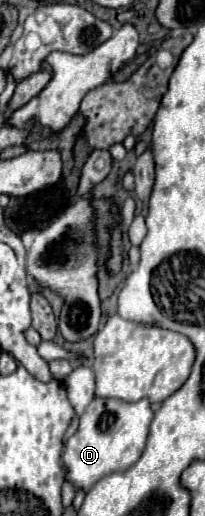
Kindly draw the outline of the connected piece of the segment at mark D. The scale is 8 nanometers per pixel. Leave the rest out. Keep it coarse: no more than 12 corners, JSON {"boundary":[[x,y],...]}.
{"boundary":[[94,398],[62,452],[66,480],[90,490],[142,454],[148,398]]}

